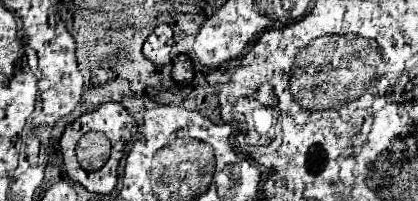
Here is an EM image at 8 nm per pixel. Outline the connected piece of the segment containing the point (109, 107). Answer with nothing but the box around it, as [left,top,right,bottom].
[78,102,136,152]

